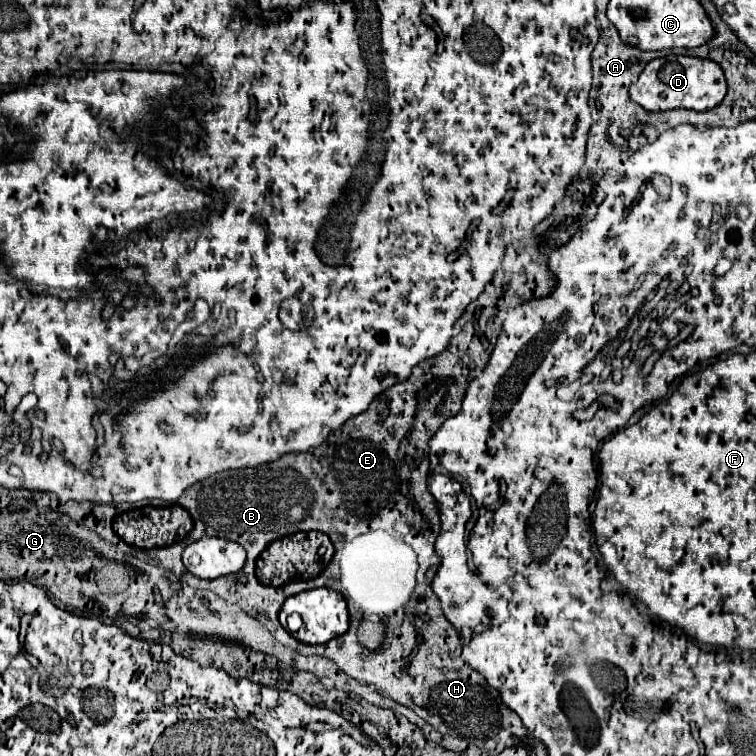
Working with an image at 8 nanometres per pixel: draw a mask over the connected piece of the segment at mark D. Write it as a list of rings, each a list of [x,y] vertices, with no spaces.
[[[667,55],[649,61],[643,73],[639,75],[637,83],[633,83],[629,89],[631,99],[647,111],[669,111],[677,107],[693,111],[709,111],[723,101],[725,91],[727,91],[725,75],[715,61],[687,55]]]

